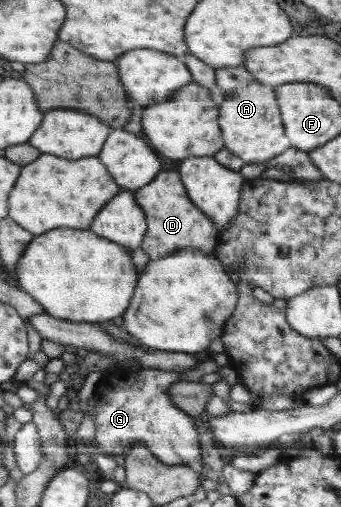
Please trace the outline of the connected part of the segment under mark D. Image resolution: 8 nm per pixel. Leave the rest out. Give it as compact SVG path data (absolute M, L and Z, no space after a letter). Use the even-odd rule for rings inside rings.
M161 172L153 184L139 188L135 200L147 216L148 235L145 235L141 248L151 260L159 260L179 251L194 249L209 253L217 247L220 230L215 228L207 213L203 214L185 194L181 178L177 172Z

